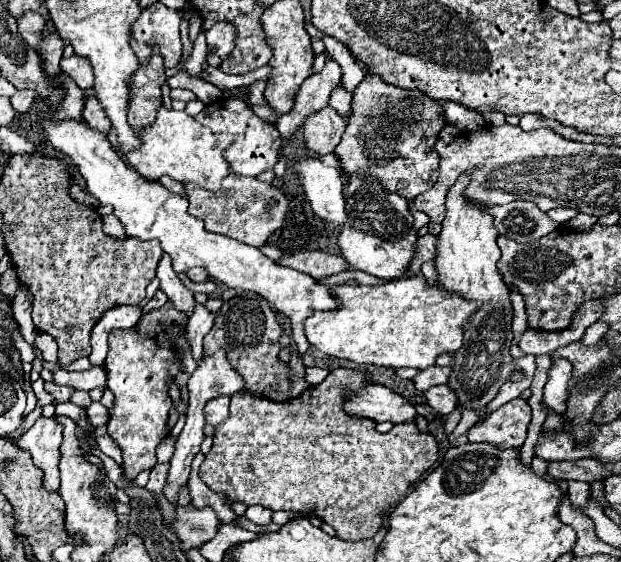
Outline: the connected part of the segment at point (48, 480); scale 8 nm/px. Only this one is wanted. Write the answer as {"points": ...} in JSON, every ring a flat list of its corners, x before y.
{"points":[[38,418,34,426,22,434,22,438,16,442,20,448,28,450,32,454,32,460,38,468,44,470,44,488,58,490,60,486,60,444,62,444,62,430,64,426,52,418]]}

